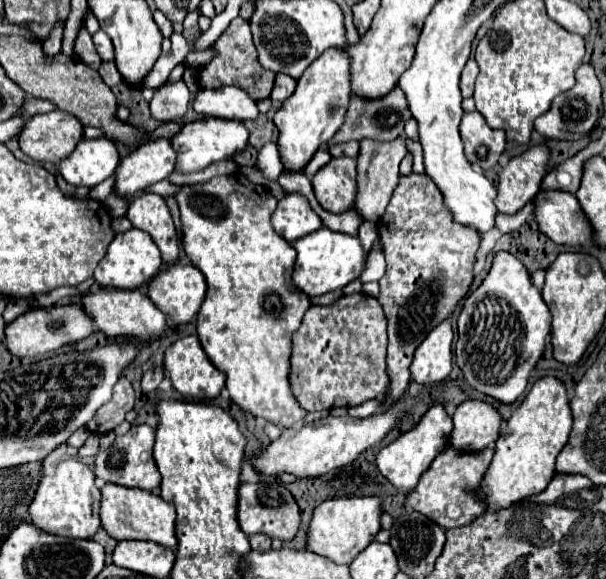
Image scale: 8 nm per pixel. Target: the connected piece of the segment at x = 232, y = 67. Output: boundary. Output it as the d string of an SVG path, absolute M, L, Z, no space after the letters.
M240 16L230 22L230 26L222 32L218 42L212 46L218 50L218 56L210 62L210 66L200 70L200 88L222 88L222 86L238 86L248 92L252 100L264 100L270 96L274 86L274 72L264 70L258 64L258 52L252 44L252 32L250 24L242 20Z

